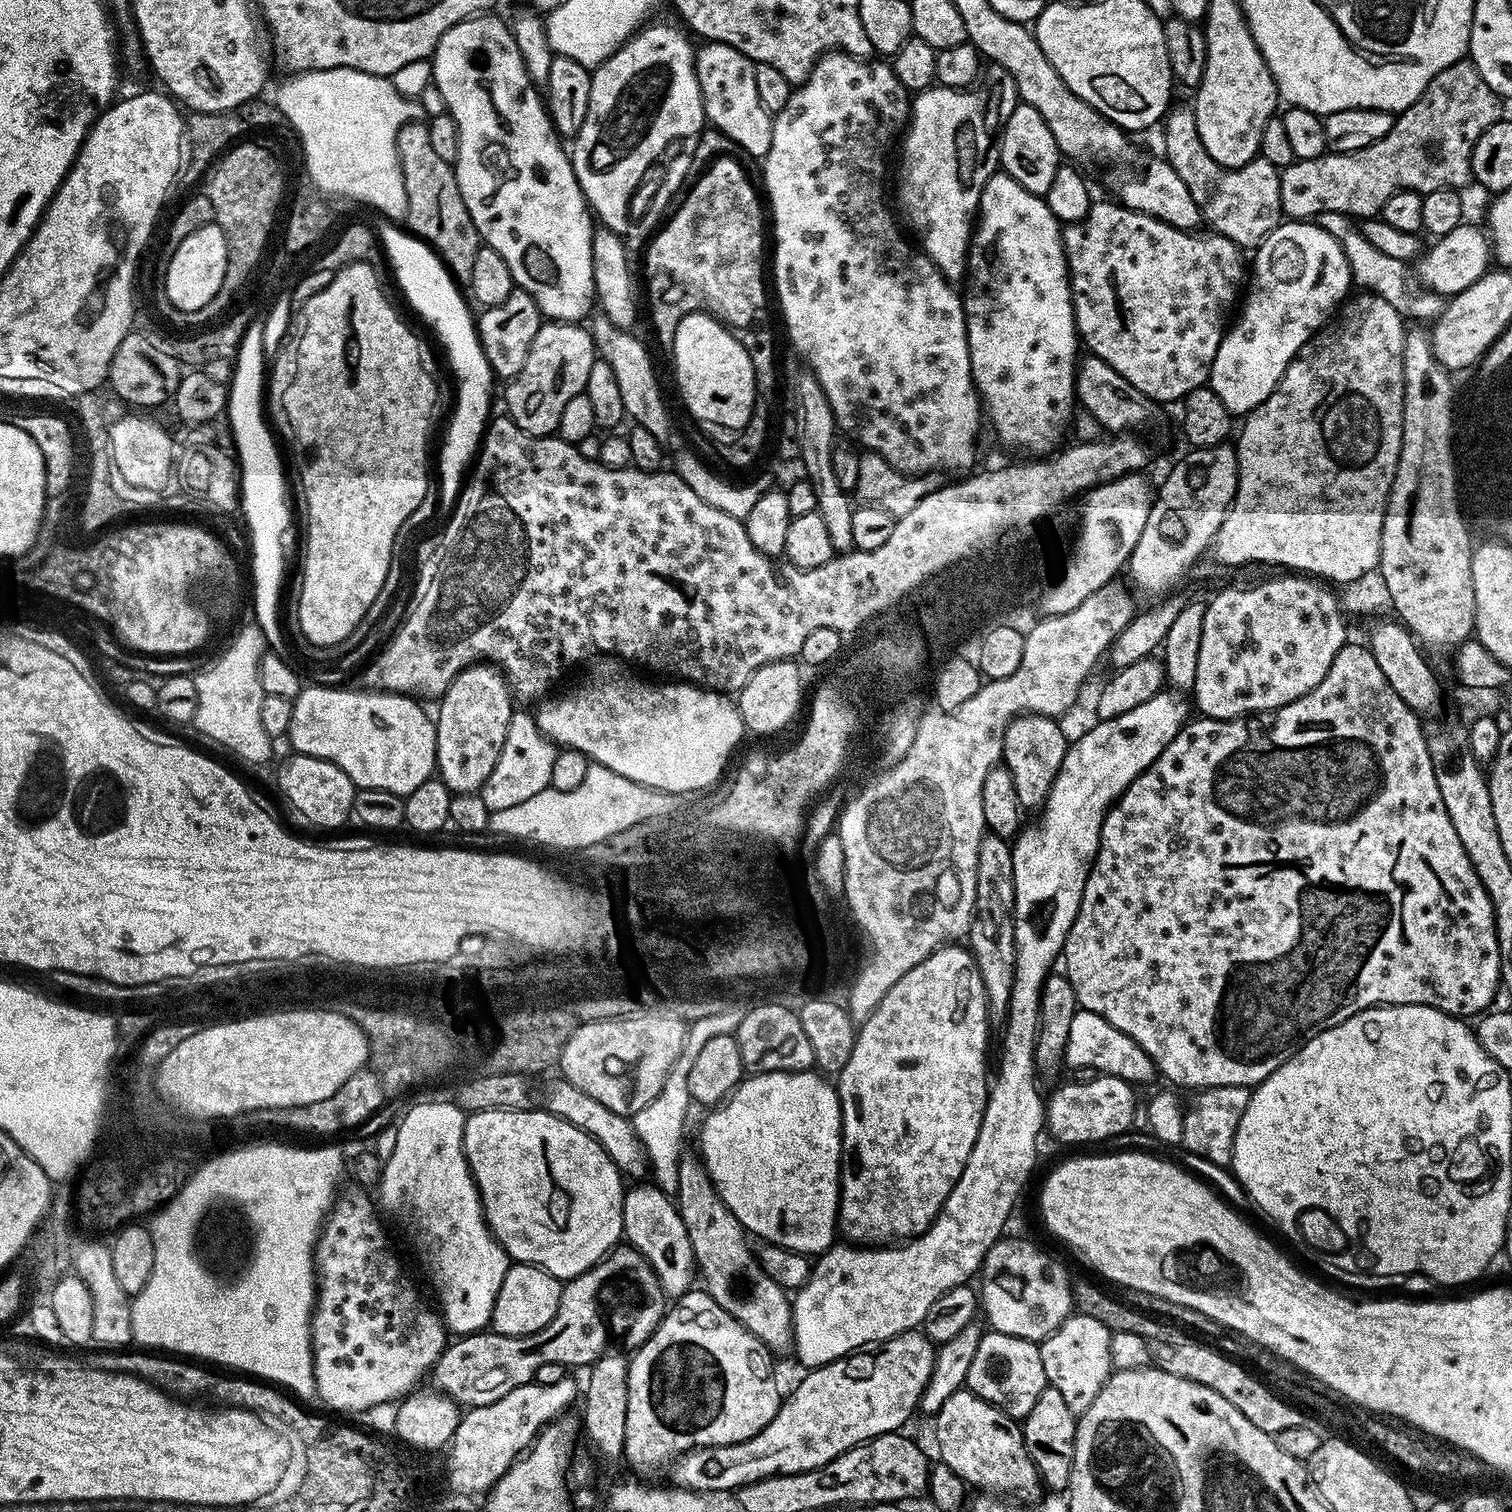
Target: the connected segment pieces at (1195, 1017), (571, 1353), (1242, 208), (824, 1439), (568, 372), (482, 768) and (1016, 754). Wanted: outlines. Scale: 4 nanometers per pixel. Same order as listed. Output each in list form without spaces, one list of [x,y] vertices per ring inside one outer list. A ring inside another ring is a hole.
[[[1348,642],[1348,643],[1345,643],[1345,645],[1344,645],[1344,647],[1343,647],[1343,648],[1340,648],[1340,649],[1339,649],[1339,650],[1338,650],[1338,654],[1337,654],[1337,655],[1336,655],[1336,657],[1335,657],[1335,658],[1334,658],[1334,662],[1330,662],[1330,670],[1326,670],[1326,678],[1322,678],[1322,682],[1318,682],[1318,686],[1314,686],[1314,690],[1310,690],[1310,691],[1309,691],[1309,692],[1307,692],[1307,694],[1305,694],[1305,695],[1304,695],[1304,696],[1303,696],[1303,697],[1302,697],[1302,698],[1298,698],[1298,699],[1297,699],[1297,700],[1295,700],[1295,701],[1294,701],[1294,702],[1290,702],[1290,703],[1289,703],[1289,704],[1287,704],[1287,705],[1286,705],[1286,706],[1282,706],[1282,707],[1281,707],[1281,708],[1278,708],[1278,709],[1276,709],[1276,711],[1274,711],[1274,712],[1258,712],[1258,713],[1255,713],[1255,714],[1253,714],[1253,715],[1251,715],[1251,716],[1249,716],[1249,717],[1247,717],[1247,718],[1237,718],[1237,719],[1235,719],[1235,720],[1210,720],[1210,719],[1207,719],[1207,718],[1196,718],[1196,719],[1193,719],[1193,720],[1192,720],[1192,721],[1191,721],[1191,722],[1189,722],[1189,723],[1187,723],[1187,724],[1185,724],[1185,725],[1184,725],[1184,727],[1183,727],[1183,728],[1181,728],[1181,729],[1180,729],[1180,733],[1178,733],[1178,734],[1177,734],[1177,736],[1176,736],[1176,737],[1175,737],[1175,738],[1174,738],[1174,739],[1172,739],[1172,741],[1171,741],[1171,742],[1170,742],[1170,746],[1166,746],[1166,750],[1162,750],[1162,754],[1161,754],[1161,755],[1160,755],[1160,756],[1159,756],[1159,757],[1158,757],[1158,759],[1157,759],[1157,760],[1155,760],[1155,761],[1154,761],[1154,762],[1153,762],[1153,764],[1152,764],[1152,765],[1150,765],[1150,767],[1149,767],[1149,768],[1148,768],[1148,769],[1146,769],[1146,771],[1145,771],[1145,772],[1144,772],[1144,773],[1142,773],[1142,774],[1141,774],[1141,775],[1140,775],[1140,777],[1139,777],[1139,778],[1138,778],[1138,779],[1137,779],[1137,780],[1135,780],[1135,781],[1134,781],[1134,783],[1132,783],[1132,784],[1131,784],[1131,786],[1130,786],[1130,787],[1128,787],[1128,789],[1127,789],[1127,790],[1126,790],[1126,791],[1124,791],[1124,793],[1123,793],[1123,794],[1121,794],[1121,796],[1120,796],[1120,798],[1119,798],[1119,800],[1117,800],[1117,801],[1116,801],[1116,803],[1115,803],[1115,804],[1113,804],[1113,805],[1112,805],[1112,807],[1111,807],[1111,808],[1109,808],[1109,810],[1108,810],[1108,813],[1107,813],[1107,814],[1106,814],[1106,818],[1105,818],[1105,819],[1104,819],[1104,820],[1102,820],[1102,834],[1101,834],[1101,835],[1100,835],[1100,848],[1099,848],[1099,849],[1098,849],[1098,850],[1097,850],[1097,851],[1096,851],[1096,859],[1095,859],[1095,860],[1093,860],[1093,862],[1092,862],[1092,867],[1091,867],[1091,868],[1089,868],[1089,869],[1088,869],[1088,877],[1087,877],[1087,878],[1086,878],[1086,882],[1085,882],[1085,883],[1084,883],[1084,893],[1083,893],[1083,894],[1082,894],[1082,902],[1081,902],[1081,903],[1080,903],[1080,905],[1079,905],[1079,906],[1078,906],[1078,914],[1077,914],[1077,915],[1076,915],[1076,917],[1075,917],[1075,918],[1074,918],[1074,926],[1070,926],[1070,934],[1069,934],[1069,935],[1068,935],[1068,937],[1067,937],[1067,938],[1066,938],[1066,942],[1065,942],[1065,943],[1064,943],[1064,951],[1063,951],[1063,953],[1062,953],[1062,965],[1063,965],[1063,964],[1064,964],[1064,968],[1065,968],[1065,969],[1064,969],[1064,968],[1063,968],[1063,971],[1064,971],[1064,972],[1065,972],[1065,973],[1066,973],[1066,975],[1067,975],[1067,978],[1068,978],[1068,981],[1069,981],[1069,982],[1070,982],[1070,986],[1074,986],[1074,994],[1075,994],[1075,995],[1076,995],[1076,1003],[1077,1003],[1077,1005],[1079,1005],[1079,1007],[1080,1007],[1080,1008],[1081,1008],[1081,1009],[1083,1009],[1083,1011],[1086,1011],[1086,1012],[1093,1012],[1093,1013],[1094,1013],[1094,1014],[1098,1014],[1098,1015],[1099,1015],[1099,1016],[1101,1016],[1101,1017],[1102,1017],[1102,1018],[1106,1018],[1106,1022],[1110,1022],[1110,1026],[1114,1026],[1114,1027],[1115,1027],[1115,1028],[1117,1028],[1117,1029],[1118,1029],[1118,1030],[1122,1030],[1122,1034],[1126,1034],[1126,1035],[1127,1035],[1127,1036],[1129,1036],[1129,1037],[1130,1037],[1130,1038],[1134,1038],[1134,1042],[1138,1042],[1138,1046],[1142,1046],[1142,1050],[1143,1050],[1143,1051],[1144,1051],[1144,1053],[1146,1053],[1146,1055],[1147,1055],[1147,1056],[1148,1056],[1148,1057],[1150,1057],[1150,1058],[1151,1058],[1151,1059],[1152,1059],[1152,1063],[1153,1063],[1153,1064],[1155,1064],[1155,1065],[1156,1065],[1156,1071],[1157,1071],[1157,1073],[1159,1073],[1159,1075],[1160,1075],[1160,1076],[1161,1076],[1161,1077],[1162,1077],[1162,1076],[1163,1076],[1163,1075],[1164,1075],[1164,1076],[1165,1076],[1165,1078],[1166,1078],[1166,1079],[1168,1079],[1168,1080],[1169,1080],[1169,1082],[1170,1082],[1170,1083],[1172,1083],[1172,1084],[1177,1084],[1177,1086],[1176,1086],[1176,1085],[1172,1085],[1172,1086],[1175,1086],[1175,1087],[1176,1087],[1176,1088],[1177,1088],[1177,1089],[1180,1089],[1180,1088],[1194,1088],[1194,1089],[1193,1089],[1193,1090],[1201,1090],[1201,1089],[1206,1089],[1206,1088],[1210,1088],[1210,1087],[1226,1087],[1226,1086],[1234,1086],[1234,1087],[1244,1087],[1244,1088],[1247,1088],[1247,1089],[1251,1089],[1251,1088],[1252,1088],[1252,1087],[1253,1087],[1253,1086],[1255,1086],[1255,1085],[1257,1085],[1257,1084],[1260,1084],[1260,1083],[1262,1083],[1262,1081],[1263,1081],[1263,1080],[1264,1080],[1264,1079],[1265,1079],[1265,1078],[1267,1078],[1267,1077],[1268,1077],[1268,1076],[1269,1076],[1269,1075],[1270,1075],[1270,1073],[1272,1073],[1272,1072],[1273,1072],[1273,1071],[1274,1071],[1274,1070],[1278,1070],[1278,1066],[1282,1066],[1282,1062],[1286,1062],[1286,1061],[1287,1061],[1287,1060],[1289,1060],[1289,1058],[1291,1058],[1291,1056],[1292,1056],[1292,1055],[1294,1055],[1294,1054],[1295,1054],[1295,1053],[1296,1053],[1296,1052],[1297,1052],[1297,1051],[1298,1051],[1298,1049],[1300,1049],[1300,1048],[1301,1048],[1301,1047],[1302,1047],[1302,1046],[1303,1046],[1303,1044],[1304,1044],[1304,1042],[1305,1042],[1305,1041],[1306,1041],[1306,1040],[1309,1040],[1309,1039],[1310,1039],[1310,1038],[1314,1038],[1314,1037],[1315,1037],[1315,1036],[1316,1036],[1316,1035],[1317,1035],[1317,1034],[1318,1034],[1318,1033],[1319,1033],[1319,1032],[1321,1032],[1321,1031],[1322,1031],[1322,1030],[1326,1030],[1326,1029],[1327,1029],[1327,1028],[1333,1028],[1333,1027],[1334,1027],[1334,1026],[1338,1026],[1338,1025],[1339,1025],[1339,1024],[1341,1024],[1341,1023],[1342,1023],[1342,1022],[1346,1022],[1346,1018],[1350,1018],[1350,1017],[1351,1017],[1351,1016],[1353,1016],[1353,1015],[1354,1015],[1354,1014],[1358,1014],[1358,1013],[1359,1013],[1359,1012],[1365,1012],[1365,1010],[1366,1010],[1366,1009],[1368,1009],[1368,1008],[1375,1008],[1375,1007],[1377,1007],[1377,1006],[1387,1006],[1387,1005],[1389,1005],[1389,1004],[1421,1004],[1421,1005],[1422,1005],[1422,1006],[1430,1006],[1430,1007],[1431,1007],[1431,1008],[1437,1008],[1437,1009],[1438,1009],[1438,1010],[1442,1010],[1442,1011],[1443,1011],[1443,1012],[1445,1012],[1445,1013],[1446,1013],[1446,1014],[1450,1014],[1450,1015],[1451,1015],[1451,1016],[1458,1016],[1458,1017],[1461,1017],[1461,1018],[1469,1018],[1469,1017],[1468,1017],[1468,1016],[1472,1016],[1472,1017],[1471,1017],[1471,1018],[1476,1018],[1476,1017],[1479,1017],[1479,1016],[1480,1016],[1480,1015],[1481,1015],[1481,1014],[1483,1014],[1483,1013],[1485,1013],[1485,1012],[1487,1012],[1487,1011],[1489,1011],[1489,1009],[1491,1009],[1491,1008],[1492,1008],[1492,1007],[1493,1007],[1493,1004],[1492,1004],[1492,999],[1494,999],[1494,998],[1495,998],[1495,996],[1496,996],[1496,988],[1497,988],[1497,992],[1498,992],[1498,989],[1499,989],[1499,988],[1500,988],[1500,987],[1501,987],[1501,984],[1502,984],[1502,981],[1501,981],[1501,979],[1500,979],[1500,951],[1499,951],[1499,950],[1498,950],[1498,934],[1497,934],[1497,933],[1496,933],[1496,919],[1495,919],[1495,918],[1494,918],[1494,910],[1493,910],[1493,909],[1492,909],[1492,903],[1491,903],[1491,902],[1490,902],[1490,898],[1489,898],[1489,897],[1488,897],[1488,895],[1487,895],[1487,894],[1486,894],[1486,890],[1485,890],[1485,889],[1484,889],[1484,887],[1483,887],[1483,886],[1482,886],[1482,882],[1481,882],[1481,881],[1480,881],[1480,879],[1479,879],[1479,878],[1478,878],[1478,874],[1477,874],[1477,873],[1476,873],[1476,871],[1475,871],[1475,870],[1474,870],[1474,866],[1473,866],[1473,865],[1472,865],[1472,863],[1471,863],[1471,862],[1470,862],[1470,858],[1466,858],[1466,850],[1462,850],[1462,842],[1461,842],[1461,840],[1460,840],[1460,839],[1459,839],[1459,838],[1458,838],[1458,834],[1457,834],[1457,832],[1455,832],[1455,831],[1454,831],[1454,822],[1450,822],[1450,814],[1446,814],[1446,806],[1442,806],[1442,794],[1438,794],[1438,782],[1437,782],[1437,781],[1436,781],[1436,779],[1435,779],[1435,778],[1434,778],[1434,766],[1433,766],[1433,765],[1432,765],[1432,763],[1431,763],[1431,762],[1430,762],[1430,754],[1429,754],[1429,753],[1428,753],[1428,736],[1427,736],[1427,735],[1426,735],[1426,732],[1423,732],[1423,730],[1422,730],[1422,729],[1420,729],[1420,720],[1421,720],[1421,717],[1420,717],[1420,716],[1419,716],[1419,715],[1417,715],[1417,713],[1414,713],[1414,712],[1412,712],[1412,711],[1411,711],[1411,710],[1410,710],[1410,706],[1406,706],[1406,702],[1402,702],[1402,698],[1398,698],[1398,694],[1394,694],[1394,689],[1392,689],[1392,688],[1391,688],[1391,686],[1390,686],[1390,682],[1386,682],[1386,674],[1382,674],[1382,670],[1381,670],[1381,669],[1380,669],[1380,667],[1379,667],[1379,666],[1378,666],[1378,662],[1377,662],[1377,661],[1376,661],[1376,659],[1374,659],[1374,658],[1373,658],[1373,656],[1372,656],[1372,653],[1371,653],[1371,651],[1369,651],[1369,649],[1368,649],[1368,648],[1367,648],[1367,647],[1365,647],[1365,645],[1364,645],[1364,644],[1363,644],[1363,643],[1360,643],[1360,644],[1352,644],[1352,642]]]
[[[617,1246],[602,1257],[590,1270],[575,1276],[561,1287],[558,1310],[554,1318],[542,1329],[529,1336],[503,1336],[491,1330],[474,1332],[470,1336],[453,1339],[445,1347],[444,1353],[436,1359],[430,1369],[430,1380],[433,1380],[435,1391],[443,1393],[456,1404],[465,1409],[478,1406],[490,1406],[490,1402],[498,1402],[510,1390],[523,1384],[533,1383],[538,1366],[547,1364],[584,1364],[591,1366],[599,1356],[604,1355],[608,1344],[608,1328],[616,1340],[621,1340],[628,1350],[635,1350],[646,1343],[650,1333],[660,1325],[660,1318],[666,1311],[666,1297],[660,1288],[654,1270],[646,1262],[637,1248]]]
[[[1173,107],[1167,113],[1162,124],[1165,152],[1163,152],[1163,155],[1166,157],[1168,165],[1178,174],[1178,178],[1182,178],[1182,182],[1186,182],[1194,202],[1200,208],[1201,217],[1207,223],[1209,220],[1216,227],[1213,229],[1219,235],[1230,238],[1235,244],[1240,245],[1241,249],[1255,249],[1282,222],[1282,213],[1280,211],[1281,169],[1276,168],[1263,158],[1251,160],[1249,164],[1241,168],[1224,168],[1218,162],[1214,162],[1214,158],[1210,158],[1210,154],[1206,154],[1206,146],[1202,146],[1202,142],[1198,138],[1195,111],[1191,107],[1175,108]]]
[[[913,1330],[910,1332],[904,1332],[901,1336],[895,1336],[894,1338],[890,1338],[889,1340],[881,1340],[880,1343],[875,1345],[875,1347],[873,1347],[871,1350],[857,1350],[849,1355],[844,1356],[843,1358],[841,1358],[841,1360],[835,1360],[834,1362],[830,1362],[829,1364],[823,1364],[823,1366],[821,1366],[820,1368],[811,1369],[811,1371],[809,1371],[807,1374],[804,1374],[808,1376],[804,1376],[801,1378],[800,1385],[798,1385],[797,1388],[789,1394],[789,1396],[787,1393],[786,1399],[783,1401],[783,1403],[781,1403],[779,1410],[777,1410],[774,1414],[774,1418],[756,1436],[751,1436],[748,1440],[743,1440],[742,1442],[734,1442],[733,1444],[719,1444],[718,1446],[714,1446],[713,1448],[691,1448],[689,1452],[681,1452],[680,1455],[677,1456],[670,1465],[670,1471],[672,1471],[671,1483],[677,1488],[689,1488],[690,1491],[733,1491],[735,1489],[741,1488],[742,1486],[746,1486],[750,1482],[756,1482],[758,1480],[761,1480],[762,1478],[768,1478],[770,1476],[781,1476],[782,1474],[802,1474],[806,1470],[818,1470],[822,1466],[826,1466],[826,1462],[830,1462],[834,1458],[838,1458],[838,1454],[842,1454],[843,1452],[845,1452],[846,1450],[850,1450],[854,1446],[863,1444],[865,1440],[873,1440],[875,1436],[881,1436],[882,1434],[886,1434],[887,1432],[900,1432],[901,1429],[903,1429],[903,1424],[911,1418],[912,1411],[914,1413],[917,1411],[918,1405],[920,1403],[920,1396],[926,1390],[926,1382],[930,1382],[930,1374],[934,1370],[934,1362],[936,1361],[936,1349],[937,1345],[933,1344],[932,1341],[924,1335],[923,1331]]]
[[[563,320],[541,323],[534,342],[530,342],[530,354],[526,354],[522,370],[507,381],[508,389],[504,392],[507,415],[531,436],[553,435],[560,427],[562,409],[570,398],[584,391],[590,366],[594,366],[597,358],[591,331],[583,323],[565,324]]]
[[[481,662],[462,669],[439,697],[438,704],[440,713],[435,713],[434,723],[439,779],[453,794],[479,792],[486,778],[490,778],[498,754],[502,754],[502,742],[506,742],[506,730],[514,711],[514,693],[499,667]]]
[[[1025,714],[1016,717],[1006,726],[1002,764],[1010,770],[1010,778],[1014,778],[1021,809],[1043,808],[1044,799],[1050,794],[1052,783],[1066,758],[1070,743],[1069,737],[1064,737],[1060,723],[1059,719],[1051,716]]]

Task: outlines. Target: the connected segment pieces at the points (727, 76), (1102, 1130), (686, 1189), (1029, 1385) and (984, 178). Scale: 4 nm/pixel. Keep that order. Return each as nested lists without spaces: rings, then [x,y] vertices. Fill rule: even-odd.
[[[711,42],[701,45],[695,49],[694,63],[707,123],[721,135],[728,136],[737,148],[763,158],[770,150],[772,116],[762,106],[754,87],[754,61],[734,50],[734,46]]]
[[[1100,1074],[1093,1081],[1069,1082],[1056,1088],[1046,1100],[1046,1128],[1064,1144],[1096,1144],[1128,1128],[1136,1112],[1133,1085],[1117,1076]]]
[[[685,1155],[678,1166],[678,1190],[674,1193],[674,1203],[679,1211],[682,1222],[686,1226],[686,1234],[690,1234],[690,1246],[692,1247],[692,1257],[696,1260],[696,1268],[698,1269],[698,1276],[704,1279],[702,1284],[703,1291],[710,1294],[710,1298],[714,1298],[714,1302],[718,1302],[718,1306],[722,1306],[722,1310],[726,1310],[726,1314],[730,1314],[742,1326],[746,1326],[746,1330],[750,1330],[750,1334],[754,1334],[765,1348],[773,1354],[779,1354],[793,1347],[792,1343],[792,1300],[789,1293],[782,1286],[778,1286],[778,1282],[774,1282],[774,1278],[770,1278],[770,1274],[766,1274],[762,1270],[759,1260],[756,1259],[756,1254],[753,1245],[748,1245],[749,1237],[746,1235],[743,1226],[738,1222],[738,1218],[734,1218],[732,1211],[727,1208],[722,1202],[720,1195],[716,1193],[716,1187],[712,1185],[712,1180],[708,1177],[708,1172],[704,1169],[703,1163],[695,1155]]]
[[[991,1330],[981,1335],[974,1362],[970,1362],[967,1391],[982,1397],[987,1404],[1001,1408],[1007,1416],[1020,1422],[1026,1414],[1030,1414],[1034,1402],[1038,1402],[1038,1394],[1042,1394],[1046,1387],[1049,1387],[1049,1382],[1046,1370],[1042,1370],[1039,1343]]]
[[[989,63],[982,76],[985,80],[979,86],[956,89],[936,84],[917,93],[911,101],[910,119],[902,138],[904,148],[898,170],[898,198],[906,202],[904,214],[921,239],[918,239],[921,249],[952,284],[958,279],[961,281],[967,273],[968,246],[979,211],[981,192],[1000,166],[998,135],[1004,117],[1016,108],[1020,100],[1013,75],[1001,64]]]

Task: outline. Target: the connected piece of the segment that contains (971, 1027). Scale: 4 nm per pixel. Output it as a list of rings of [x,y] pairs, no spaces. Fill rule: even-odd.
[[[945,946],[931,952],[914,970],[902,974],[894,986],[878,1002],[878,1006],[859,1025],[854,1042],[854,1050],[850,1054],[850,1062],[838,1073],[834,1087],[840,1097],[840,1210],[838,1213],[838,1232],[845,1241],[857,1246],[884,1246],[889,1242],[904,1242],[921,1234],[935,1222],[942,1210],[950,1190],[958,1182],[966,1162],[970,1158],[970,1150],[978,1138],[978,1130],[982,1126],[984,1111],[988,1105],[990,1091],[990,1072],[988,1076],[988,999],[982,978],[978,974],[978,966],[974,962],[971,951],[967,947]]]

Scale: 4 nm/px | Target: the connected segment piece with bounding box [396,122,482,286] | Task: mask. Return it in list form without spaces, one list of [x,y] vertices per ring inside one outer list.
[[[416,123],[403,124],[396,139],[402,178],[406,186],[406,224],[439,256],[451,273],[452,280],[460,286],[466,286],[470,282],[474,257],[478,254],[482,241],[474,226],[474,218],[470,218],[470,210],[466,210],[466,202],[462,202],[462,190],[458,190],[455,167],[446,163],[432,148],[427,123]]]

